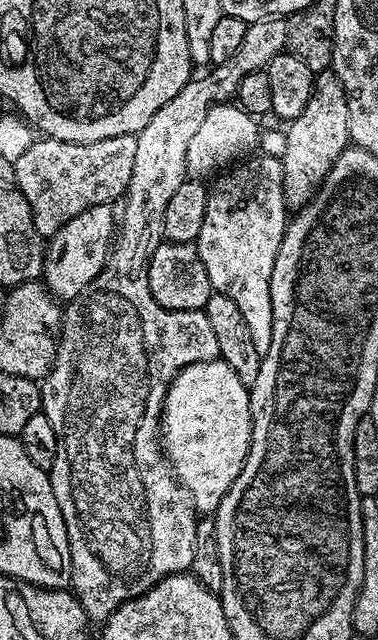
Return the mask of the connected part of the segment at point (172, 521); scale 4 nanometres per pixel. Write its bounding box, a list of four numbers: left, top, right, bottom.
[40,17,288,624]

